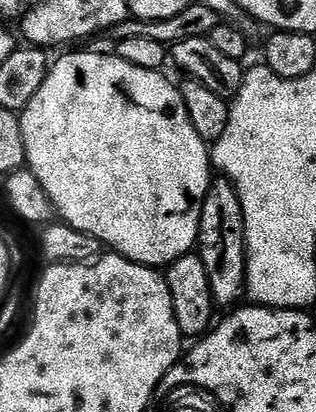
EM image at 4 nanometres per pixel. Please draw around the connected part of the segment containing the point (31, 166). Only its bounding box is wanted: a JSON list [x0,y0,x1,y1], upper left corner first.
[19,53,214,268]

